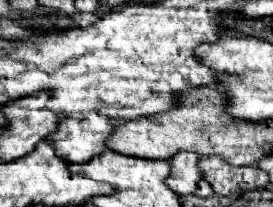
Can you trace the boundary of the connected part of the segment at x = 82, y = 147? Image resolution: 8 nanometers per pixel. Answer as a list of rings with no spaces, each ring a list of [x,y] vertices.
[[[93,112],[93,114],[85,114],[81,118],[63,118],[57,124],[57,130],[45,138],[45,142],[49,142],[55,148],[57,156],[65,158],[65,162],[81,164],[105,150],[105,140],[109,138],[111,132],[113,132],[113,120],[101,118],[101,114]]]

